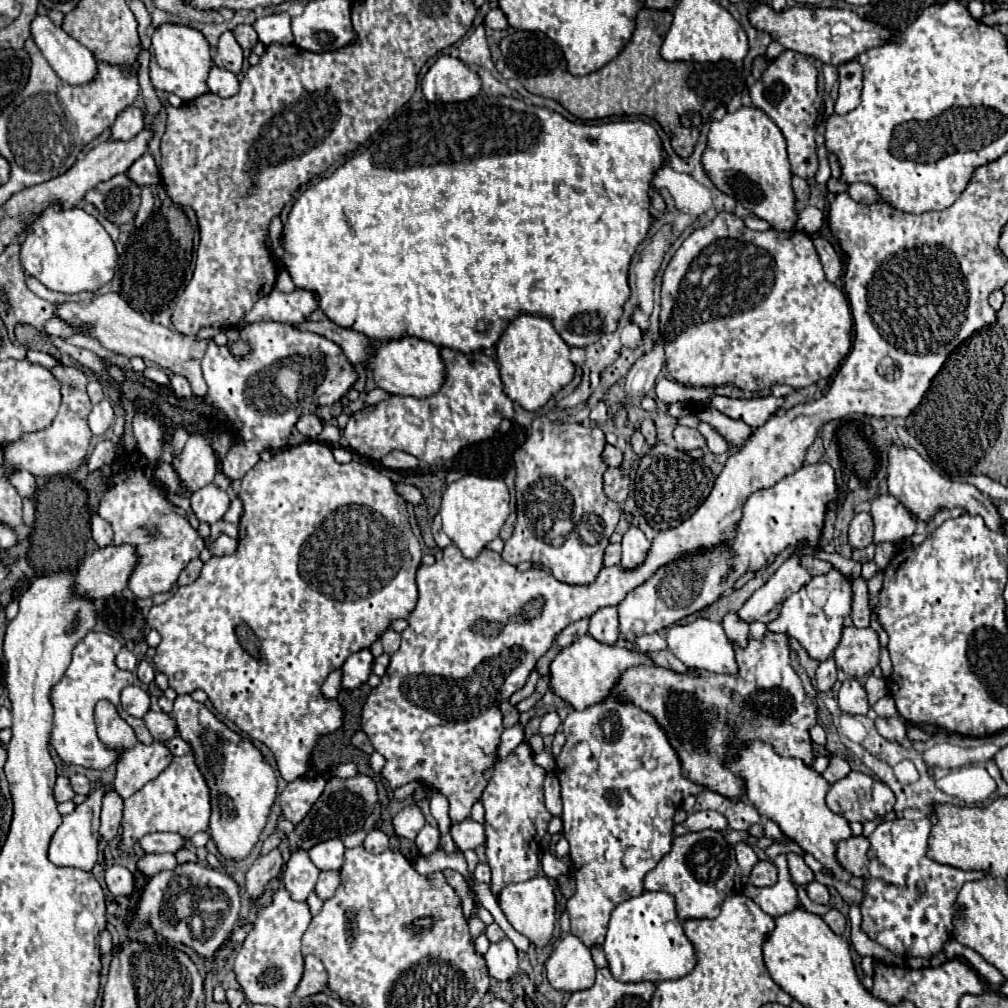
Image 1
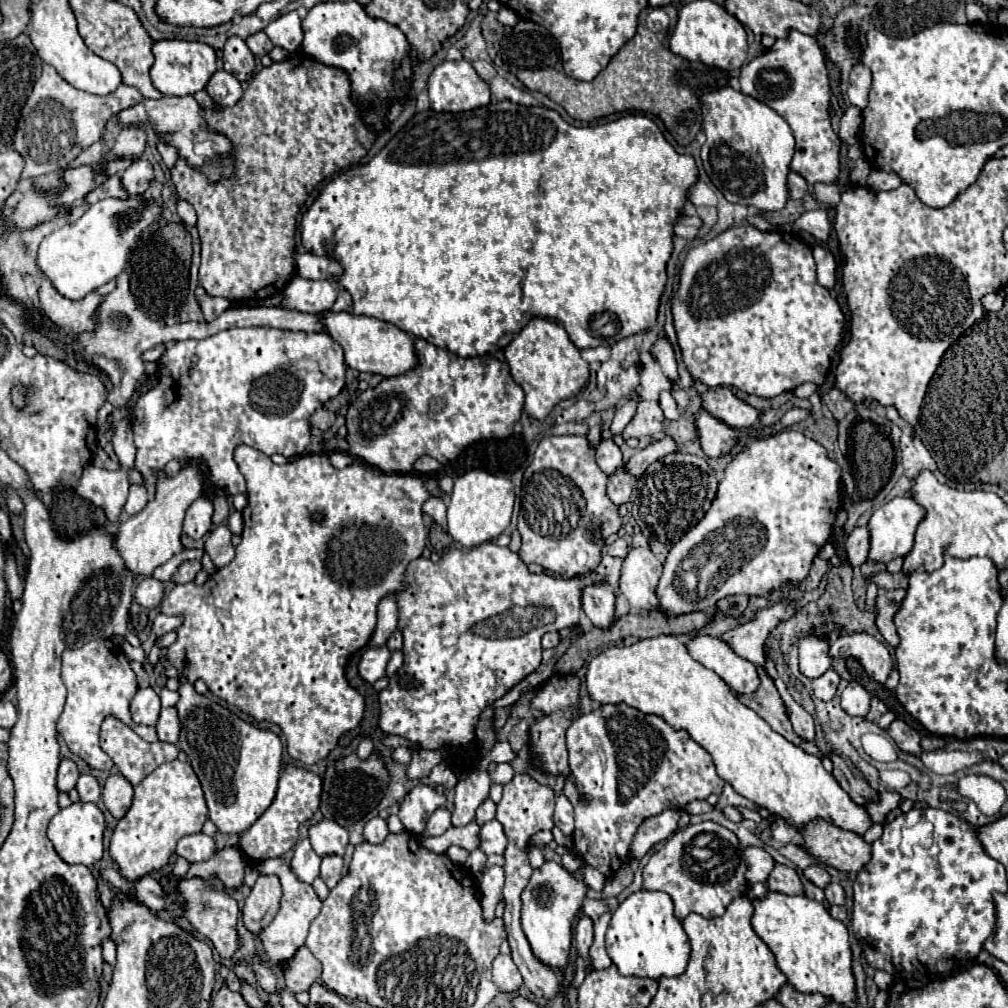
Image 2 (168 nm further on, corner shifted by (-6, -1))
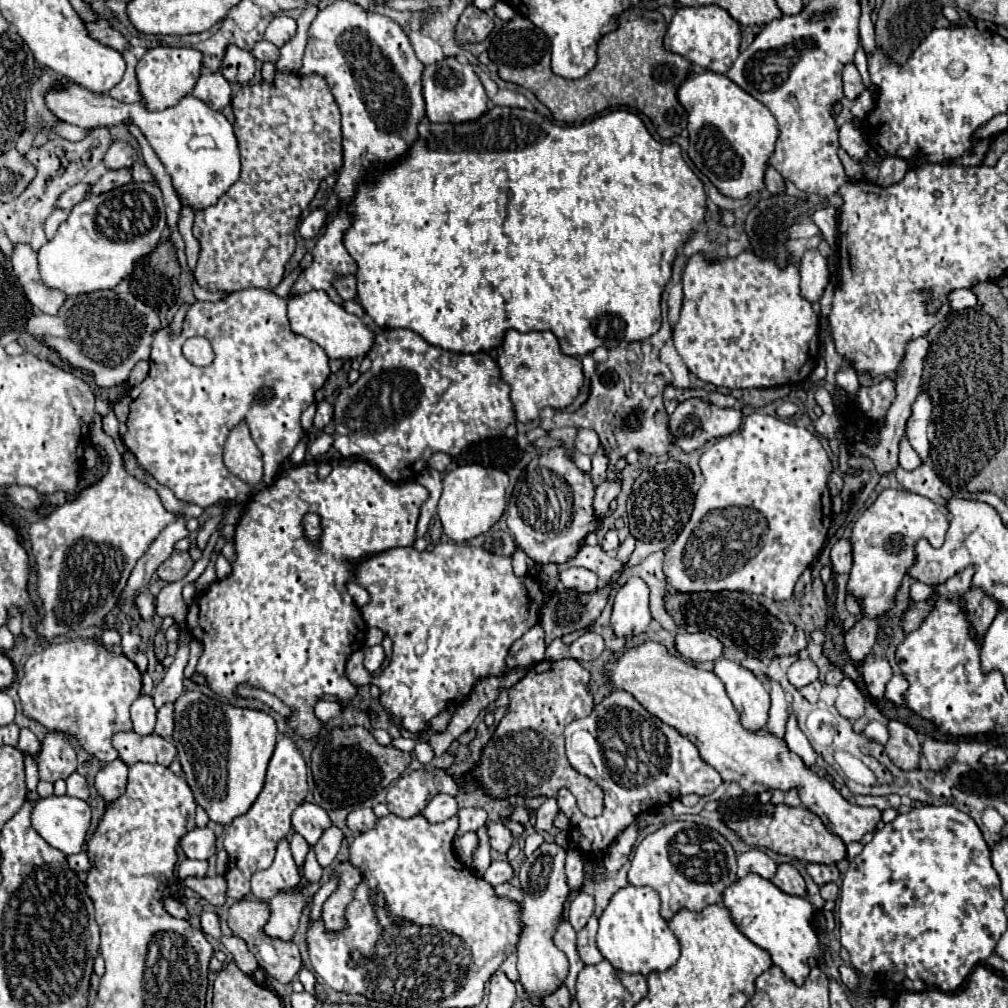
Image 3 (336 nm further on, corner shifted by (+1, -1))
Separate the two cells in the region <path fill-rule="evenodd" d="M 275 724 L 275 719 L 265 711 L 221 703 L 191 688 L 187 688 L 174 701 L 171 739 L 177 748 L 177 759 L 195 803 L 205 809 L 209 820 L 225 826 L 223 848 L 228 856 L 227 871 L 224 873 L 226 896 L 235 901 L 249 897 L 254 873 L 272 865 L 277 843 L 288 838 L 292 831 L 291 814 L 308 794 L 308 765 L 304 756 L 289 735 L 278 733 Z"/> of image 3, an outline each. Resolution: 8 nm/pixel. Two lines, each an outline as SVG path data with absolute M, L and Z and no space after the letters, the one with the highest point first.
M191 688L174 701L171 739L195 803L205 809L209 820L229 825L253 805L265 784L267 767L278 740L275 724L275 719L265 711L221 703Z
M279 734L261 793L244 815L239 815L225 826L223 848L228 856L227 871L224 873L227 898L240 901L249 897L254 873L272 865L277 843L288 838L292 831L291 814L308 794L307 769L304 756L294 740L289 735Z

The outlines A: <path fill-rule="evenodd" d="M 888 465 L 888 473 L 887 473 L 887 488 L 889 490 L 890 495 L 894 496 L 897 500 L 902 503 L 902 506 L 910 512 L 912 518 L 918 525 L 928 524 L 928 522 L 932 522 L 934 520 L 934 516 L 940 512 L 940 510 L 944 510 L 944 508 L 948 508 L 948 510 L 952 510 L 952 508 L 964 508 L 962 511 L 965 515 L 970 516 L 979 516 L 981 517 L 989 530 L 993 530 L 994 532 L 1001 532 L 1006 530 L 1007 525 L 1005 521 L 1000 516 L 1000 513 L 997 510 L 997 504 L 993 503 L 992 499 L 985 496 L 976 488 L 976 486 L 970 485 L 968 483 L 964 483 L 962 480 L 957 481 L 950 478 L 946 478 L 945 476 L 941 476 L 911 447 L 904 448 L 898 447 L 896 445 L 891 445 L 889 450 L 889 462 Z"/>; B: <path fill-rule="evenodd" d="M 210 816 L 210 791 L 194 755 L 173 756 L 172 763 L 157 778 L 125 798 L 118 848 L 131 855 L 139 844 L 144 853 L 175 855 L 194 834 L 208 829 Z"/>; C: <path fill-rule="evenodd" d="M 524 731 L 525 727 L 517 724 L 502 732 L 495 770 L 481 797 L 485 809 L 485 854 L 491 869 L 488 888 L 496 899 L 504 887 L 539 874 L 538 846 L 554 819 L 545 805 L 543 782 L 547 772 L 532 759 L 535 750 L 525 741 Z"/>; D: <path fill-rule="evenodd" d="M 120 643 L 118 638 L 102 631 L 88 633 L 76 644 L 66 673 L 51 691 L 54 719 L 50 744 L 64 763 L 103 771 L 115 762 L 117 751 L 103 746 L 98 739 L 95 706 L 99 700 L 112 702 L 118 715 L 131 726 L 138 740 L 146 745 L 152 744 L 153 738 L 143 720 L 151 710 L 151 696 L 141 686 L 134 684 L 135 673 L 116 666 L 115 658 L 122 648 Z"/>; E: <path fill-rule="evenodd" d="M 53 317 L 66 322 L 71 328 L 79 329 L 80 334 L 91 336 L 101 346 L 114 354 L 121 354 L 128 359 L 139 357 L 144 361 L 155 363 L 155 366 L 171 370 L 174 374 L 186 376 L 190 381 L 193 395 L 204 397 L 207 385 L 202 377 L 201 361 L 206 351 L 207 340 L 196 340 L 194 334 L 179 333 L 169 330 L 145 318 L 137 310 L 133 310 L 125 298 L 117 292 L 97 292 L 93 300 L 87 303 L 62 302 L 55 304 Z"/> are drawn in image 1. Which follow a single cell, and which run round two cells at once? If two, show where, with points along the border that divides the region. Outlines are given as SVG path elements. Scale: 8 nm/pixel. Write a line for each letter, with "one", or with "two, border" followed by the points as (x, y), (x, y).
A: one
B: two, border (187, 839), (176, 831), (156, 831), (147, 833), (139, 843)
C: two, border (525, 742), (520, 743), (503, 760), (497, 761)
D: two, border (133, 684), (127, 685), (120, 692), (120, 704), (128, 713), (142, 719)
E: one

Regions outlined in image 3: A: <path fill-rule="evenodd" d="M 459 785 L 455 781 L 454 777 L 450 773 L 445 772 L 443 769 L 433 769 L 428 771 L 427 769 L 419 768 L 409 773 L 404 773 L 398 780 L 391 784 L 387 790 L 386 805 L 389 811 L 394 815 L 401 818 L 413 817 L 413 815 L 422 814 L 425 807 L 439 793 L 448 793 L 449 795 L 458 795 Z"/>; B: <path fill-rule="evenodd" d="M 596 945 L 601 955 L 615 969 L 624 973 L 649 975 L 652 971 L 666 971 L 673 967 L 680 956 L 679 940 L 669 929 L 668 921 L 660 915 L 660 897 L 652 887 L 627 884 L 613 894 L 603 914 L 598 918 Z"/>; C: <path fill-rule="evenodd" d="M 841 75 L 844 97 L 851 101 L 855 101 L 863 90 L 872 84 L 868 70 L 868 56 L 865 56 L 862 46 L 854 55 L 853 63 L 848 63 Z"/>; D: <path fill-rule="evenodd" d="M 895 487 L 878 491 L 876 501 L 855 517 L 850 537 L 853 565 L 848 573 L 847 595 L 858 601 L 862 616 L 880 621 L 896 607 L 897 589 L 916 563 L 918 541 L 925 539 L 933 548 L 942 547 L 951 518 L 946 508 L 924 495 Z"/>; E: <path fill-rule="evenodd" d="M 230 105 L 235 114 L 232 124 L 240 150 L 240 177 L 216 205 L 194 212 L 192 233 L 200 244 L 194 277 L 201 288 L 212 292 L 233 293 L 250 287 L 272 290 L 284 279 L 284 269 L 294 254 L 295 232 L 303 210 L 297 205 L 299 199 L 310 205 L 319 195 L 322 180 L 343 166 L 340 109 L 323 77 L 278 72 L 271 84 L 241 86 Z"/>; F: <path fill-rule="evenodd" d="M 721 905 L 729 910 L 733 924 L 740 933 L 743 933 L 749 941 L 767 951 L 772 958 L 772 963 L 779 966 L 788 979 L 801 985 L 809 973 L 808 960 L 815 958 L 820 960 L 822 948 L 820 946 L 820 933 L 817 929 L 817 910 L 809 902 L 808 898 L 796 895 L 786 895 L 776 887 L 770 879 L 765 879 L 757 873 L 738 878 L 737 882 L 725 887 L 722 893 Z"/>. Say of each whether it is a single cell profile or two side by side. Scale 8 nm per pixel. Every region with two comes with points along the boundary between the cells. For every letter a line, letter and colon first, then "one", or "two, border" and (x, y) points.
A: one
B: one
C: two, border (854, 63), (862, 82), (867, 86)
D: one
E: one
F: one

